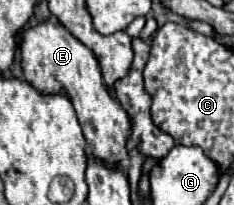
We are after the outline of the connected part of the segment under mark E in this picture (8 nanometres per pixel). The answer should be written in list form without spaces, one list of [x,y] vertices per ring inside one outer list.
[[[44,19],[34,27],[22,27],[18,31],[22,71],[28,83],[32,83],[42,93],[60,93],[72,99],[84,139],[92,149],[92,155],[108,165],[122,165],[128,159],[126,139],[130,135],[128,113],[114,103],[108,87],[104,85],[100,65],[94,53],[82,45],[62,23]]]

